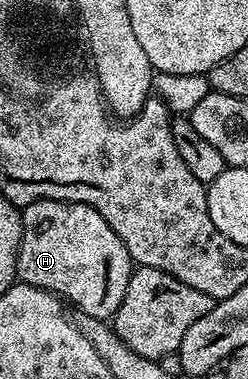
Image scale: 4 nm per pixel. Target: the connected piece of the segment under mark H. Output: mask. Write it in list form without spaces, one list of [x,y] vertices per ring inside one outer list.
[[[38,199],[22,208],[23,236],[17,257],[17,275],[20,280],[34,287],[41,287],[62,297],[68,304],[76,307],[76,312],[89,317],[110,320],[117,313],[121,301],[125,297],[125,289],[129,289],[129,277],[133,264],[129,257],[129,249],[109,229],[109,221],[97,213],[89,205],[66,203],[56,199]]]

